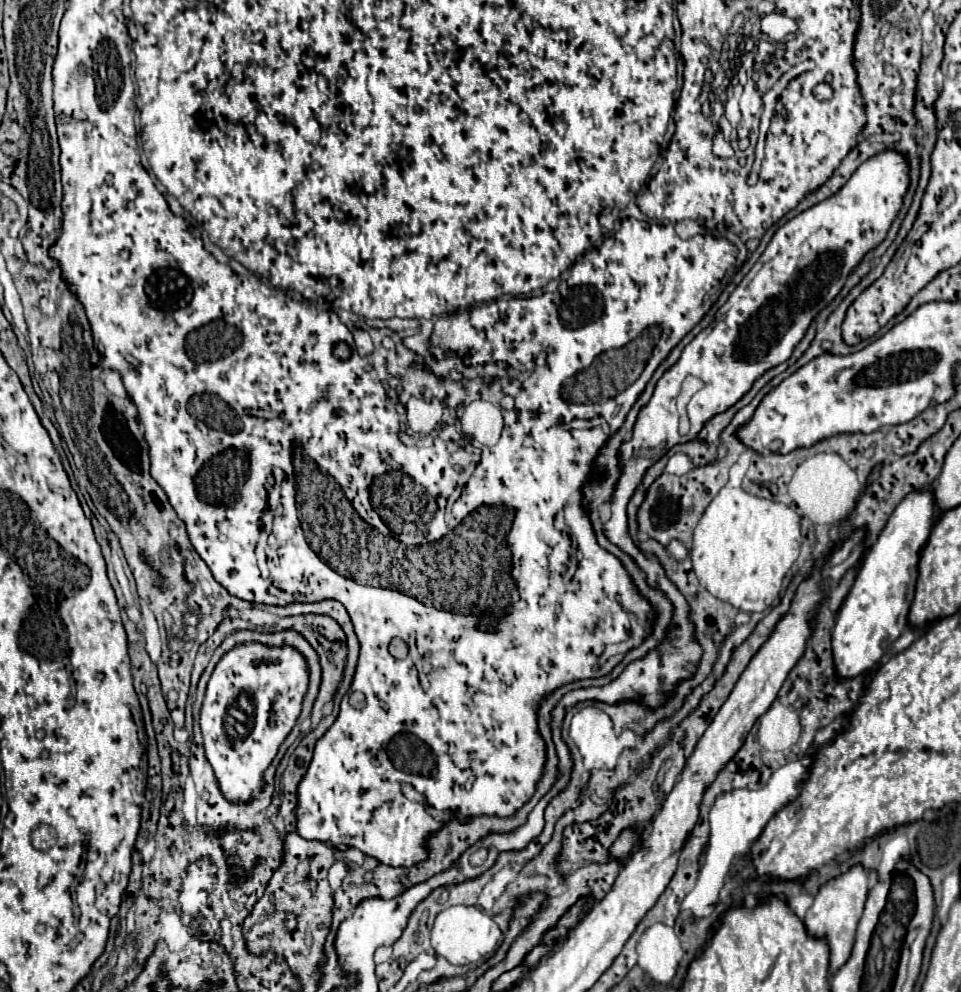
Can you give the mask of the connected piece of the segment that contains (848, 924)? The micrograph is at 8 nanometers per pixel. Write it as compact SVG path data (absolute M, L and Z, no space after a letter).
M856 865L838 879L832 879L826 885L822 885L818 895L814 897L814 905L806 913L806 933L814 939L824 939L830 947L830 973L838 971L842 963L846 963L846 959L850 957L850 947L854 945L856 927L868 899L868 891L868 873L860 865Z

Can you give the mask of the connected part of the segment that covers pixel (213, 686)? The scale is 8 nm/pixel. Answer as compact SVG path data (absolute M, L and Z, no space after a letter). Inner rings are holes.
M248 643L246 647L236 647L236 649L228 651L220 659L218 667L214 669L214 673L212 673L212 677L208 681L206 697L204 697L202 711L200 711L200 727L202 727L202 735L204 735L204 753L206 753L206 759L210 761L212 769L214 769L218 787L220 787L220 791L222 791L222 795L224 795L226 801L230 801L230 803L250 803L256 797L256 791L264 789L264 785L266 785L264 783L264 771L270 767L272 759L278 753L278 747L284 743L284 739L288 737L288 733L296 725L296 719L298 719L300 709L302 709L302 699L304 699L306 687L308 687L308 667L306 667L306 661L296 651L290 651L290 647L278 647L276 649L276 647L262 647L258 643Z

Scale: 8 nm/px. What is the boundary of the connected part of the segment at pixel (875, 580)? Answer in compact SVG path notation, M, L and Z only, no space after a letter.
M912 491L890 515L878 541L870 547L854 585L836 615L832 631L832 657L836 675L852 679L870 671L890 651L892 643L906 629L906 615L914 599L918 555L934 525L934 497L930 491Z

